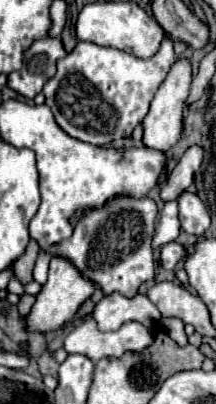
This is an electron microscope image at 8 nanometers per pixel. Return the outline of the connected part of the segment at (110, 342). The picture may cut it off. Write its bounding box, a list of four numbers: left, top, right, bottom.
[65,319,153,363]

